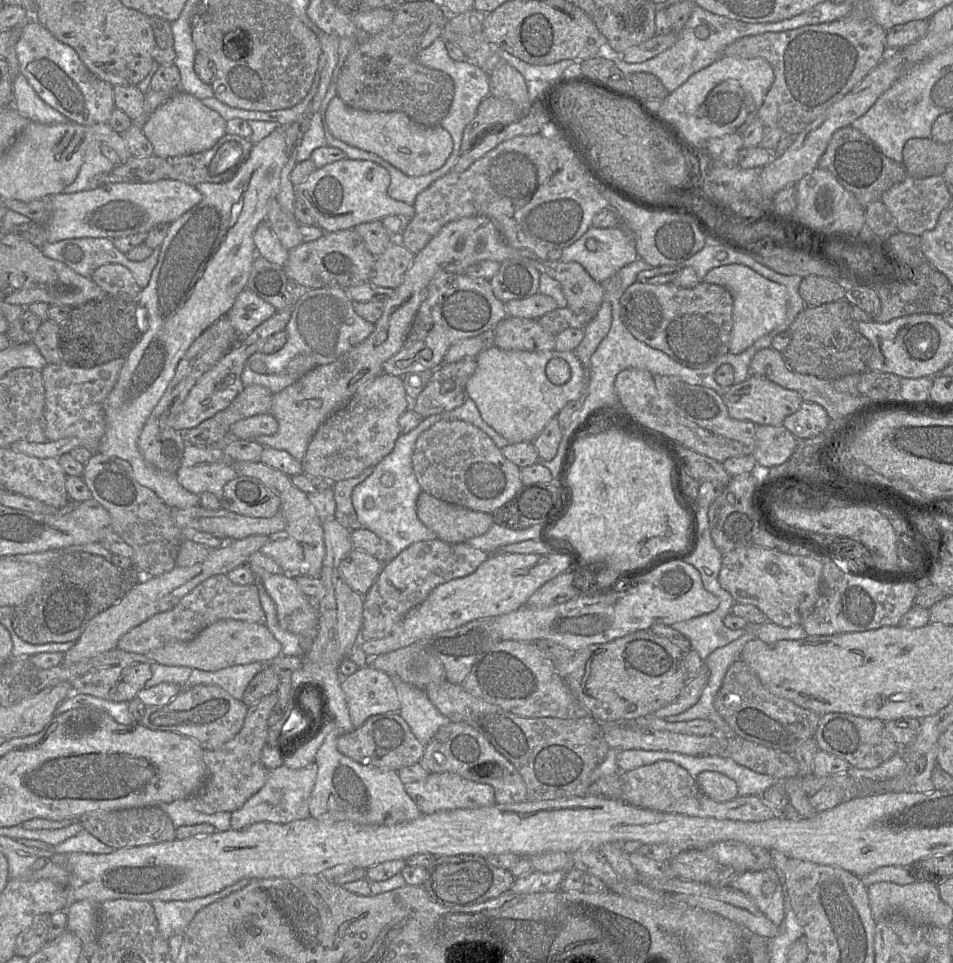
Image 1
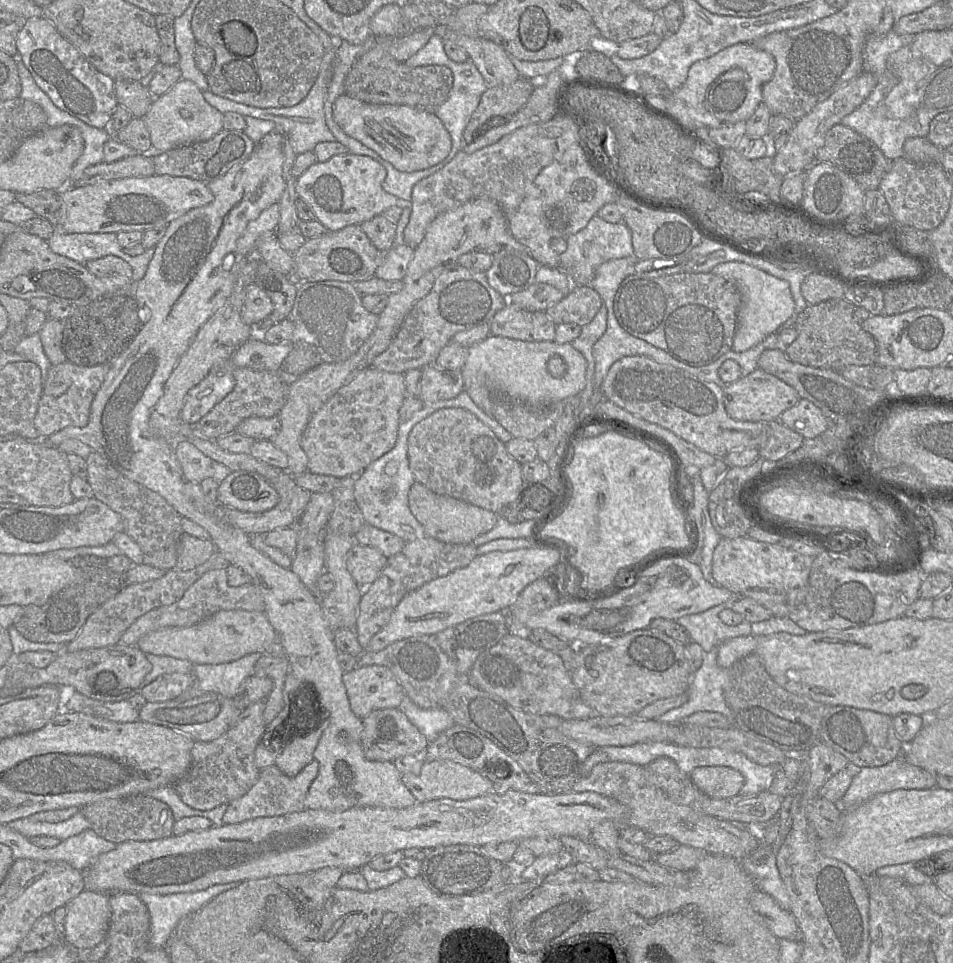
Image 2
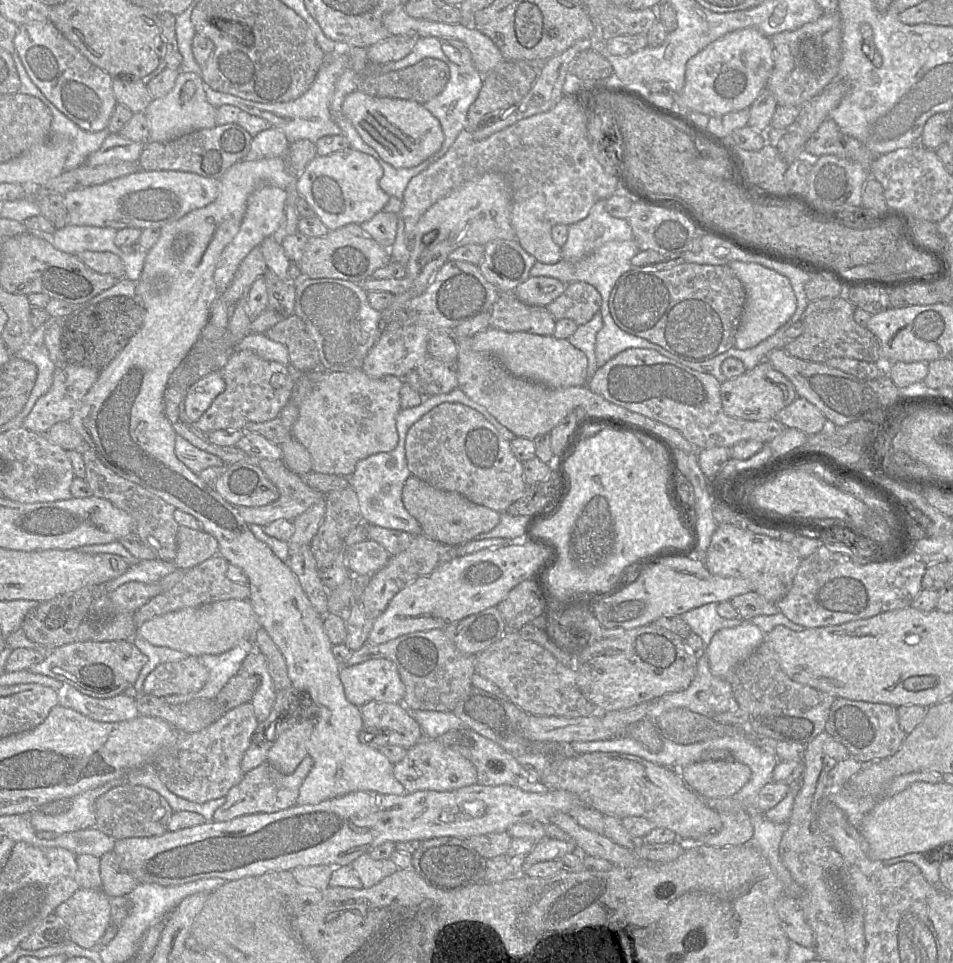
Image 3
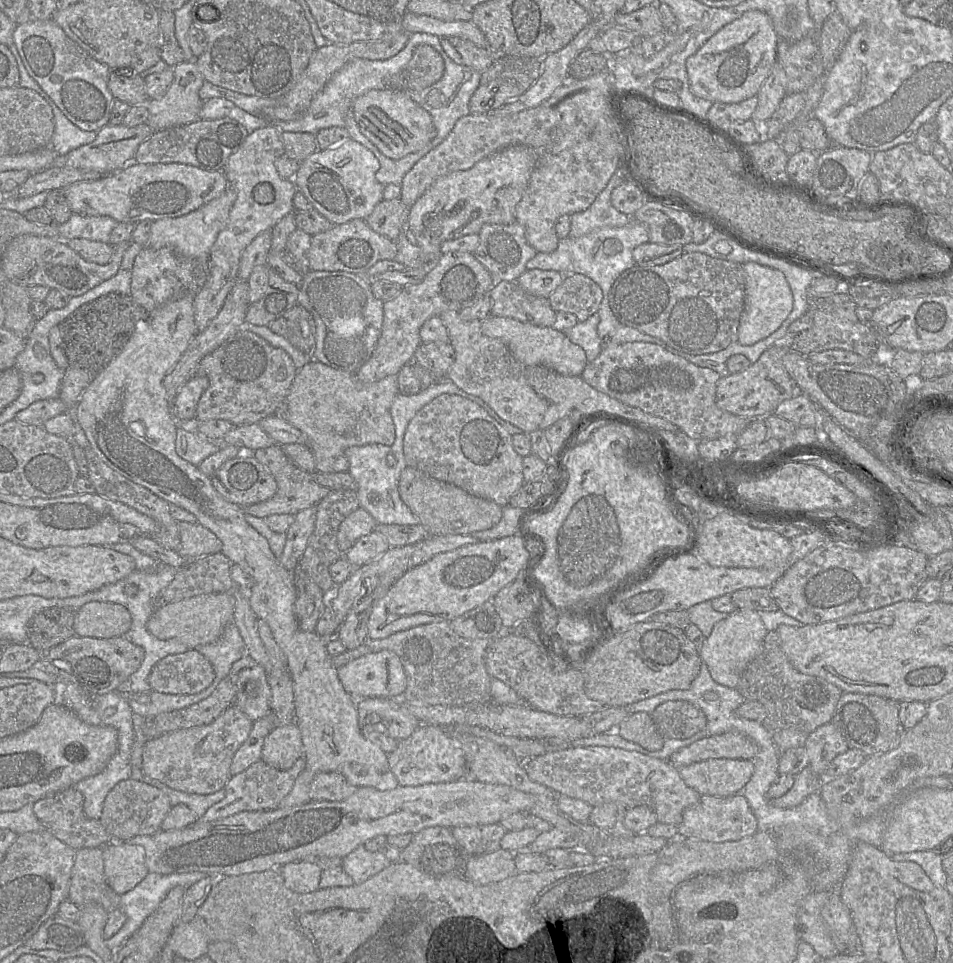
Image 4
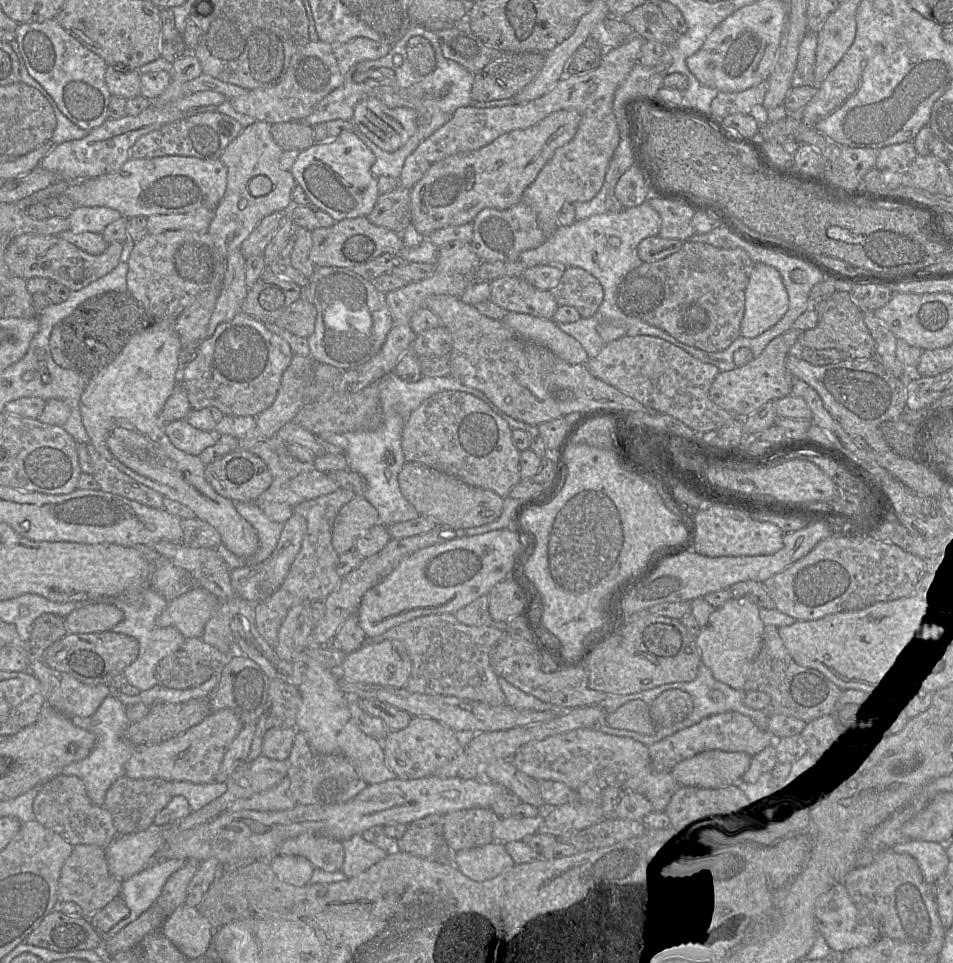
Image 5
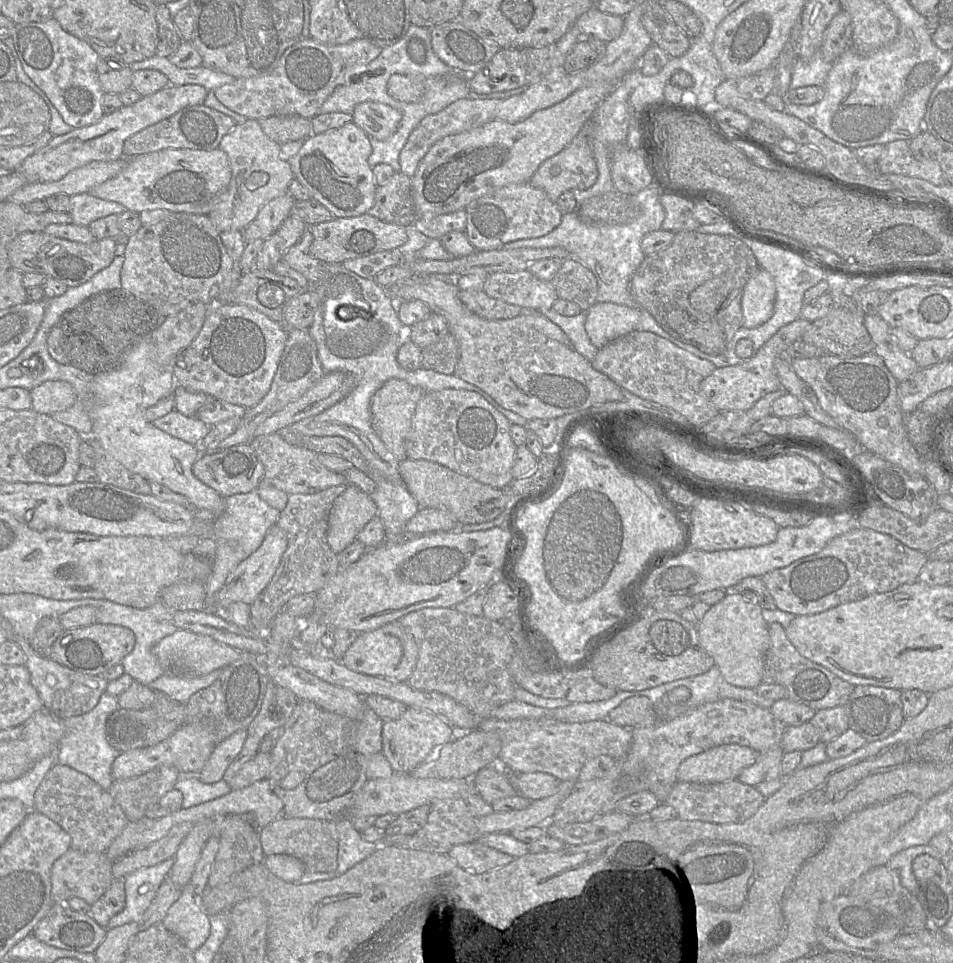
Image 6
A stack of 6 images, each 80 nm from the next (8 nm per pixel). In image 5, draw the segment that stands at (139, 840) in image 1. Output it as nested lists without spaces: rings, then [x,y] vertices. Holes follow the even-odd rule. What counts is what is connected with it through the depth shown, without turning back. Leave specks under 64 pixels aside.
[[[126,776],[117,779],[107,790],[102,807],[112,816],[118,836],[145,830],[154,825],[156,814],[170,801],[171,782],[160,778],[132,779]]]

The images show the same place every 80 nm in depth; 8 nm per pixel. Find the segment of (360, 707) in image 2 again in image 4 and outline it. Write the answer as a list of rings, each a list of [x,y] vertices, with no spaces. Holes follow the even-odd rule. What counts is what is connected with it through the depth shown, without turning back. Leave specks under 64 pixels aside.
[[[382,650],[363,655],[338,668],[346,692],[355,700],[362,698],[400,699],[407,686],[407,677],[399,657],[392,651]]]

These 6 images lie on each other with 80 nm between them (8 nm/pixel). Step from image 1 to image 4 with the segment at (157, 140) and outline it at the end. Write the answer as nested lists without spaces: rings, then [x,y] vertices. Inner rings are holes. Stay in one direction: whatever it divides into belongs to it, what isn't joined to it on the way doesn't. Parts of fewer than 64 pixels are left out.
[[[187,61],[173,67],[174,79],[166,94],[160,99],[150,99],[145,104],[149,111],[147,124],[153,131],[186,125],[200,118],[203,101],[199,96],[199,90],[204,83],[204,77],[195,61]]]

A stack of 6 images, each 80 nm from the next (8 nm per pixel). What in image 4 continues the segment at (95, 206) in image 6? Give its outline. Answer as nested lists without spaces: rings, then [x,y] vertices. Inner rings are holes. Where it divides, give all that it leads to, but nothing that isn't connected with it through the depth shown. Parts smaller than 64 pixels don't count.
[[[72,213],[69,220],[59,225],[61,240],[85,238],[92,241],[109,243],[110,233],[118,222],[109,216],[87,216]]]

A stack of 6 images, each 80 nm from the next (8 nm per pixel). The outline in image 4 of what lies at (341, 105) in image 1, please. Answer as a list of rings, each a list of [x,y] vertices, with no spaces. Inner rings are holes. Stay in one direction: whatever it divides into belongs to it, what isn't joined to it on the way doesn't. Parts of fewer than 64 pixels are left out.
[[[370,90],[354,100],[353,114],[362,134],[390,159],[398,160],[421,150],[435,136],[431,115],[414,102],[407,92]]]

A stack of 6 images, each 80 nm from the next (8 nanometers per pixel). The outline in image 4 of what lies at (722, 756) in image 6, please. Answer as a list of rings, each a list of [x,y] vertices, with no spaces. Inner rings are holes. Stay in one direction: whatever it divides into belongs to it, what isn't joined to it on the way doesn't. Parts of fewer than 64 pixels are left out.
[[[714,758],[679,768],[683,781],[700,795],[727,797],[739,793],[754,773],[752,759]]]

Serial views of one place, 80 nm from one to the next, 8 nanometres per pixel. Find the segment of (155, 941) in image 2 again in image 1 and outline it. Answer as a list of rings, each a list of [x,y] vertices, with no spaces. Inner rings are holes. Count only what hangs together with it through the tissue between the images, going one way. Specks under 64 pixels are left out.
[[[230,885],[219,892],[191,900],[151,901],[161,937],[167,941],[175,934],[182,934],[198,911],[236,891],[236,886]]]

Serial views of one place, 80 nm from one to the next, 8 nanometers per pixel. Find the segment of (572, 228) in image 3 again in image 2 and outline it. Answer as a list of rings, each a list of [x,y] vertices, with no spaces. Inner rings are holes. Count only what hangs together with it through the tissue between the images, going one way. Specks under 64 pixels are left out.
[[[598,214],[593,216],[586,227],[566,238],[567,248],[560,255],[557,266],[567,274],[576,285],[590,285],[596,269],[604,262],[634,256],[632,234],[628,226],[623,223],[609,223]]]

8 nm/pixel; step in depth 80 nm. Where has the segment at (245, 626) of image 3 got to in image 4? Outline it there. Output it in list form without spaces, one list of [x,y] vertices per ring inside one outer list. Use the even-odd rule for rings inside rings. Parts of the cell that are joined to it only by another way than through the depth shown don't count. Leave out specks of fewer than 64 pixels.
[[[229,593],[194,596],[158,607],[147,622],[148,631],[160,640],[175,638],[188,649],[215,642],[233,620],[235,599]]]

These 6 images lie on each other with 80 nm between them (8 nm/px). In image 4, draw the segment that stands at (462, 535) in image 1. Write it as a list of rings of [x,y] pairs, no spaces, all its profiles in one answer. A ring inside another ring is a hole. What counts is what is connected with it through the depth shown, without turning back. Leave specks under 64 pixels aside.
[[[408,465],[400,475],[399,494],[426,528],[428,536],[471,534],[494,527],[502,518],[503,508],[494,501],[472,495]]]

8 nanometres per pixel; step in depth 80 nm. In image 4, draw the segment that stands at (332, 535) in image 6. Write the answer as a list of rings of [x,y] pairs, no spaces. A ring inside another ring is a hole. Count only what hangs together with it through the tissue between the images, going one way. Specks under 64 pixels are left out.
[[[362,507],[352,512],[338,529],[337,544],[340,551],[345,554],[359,538],[372,532],[376,525],[375,519]]]

